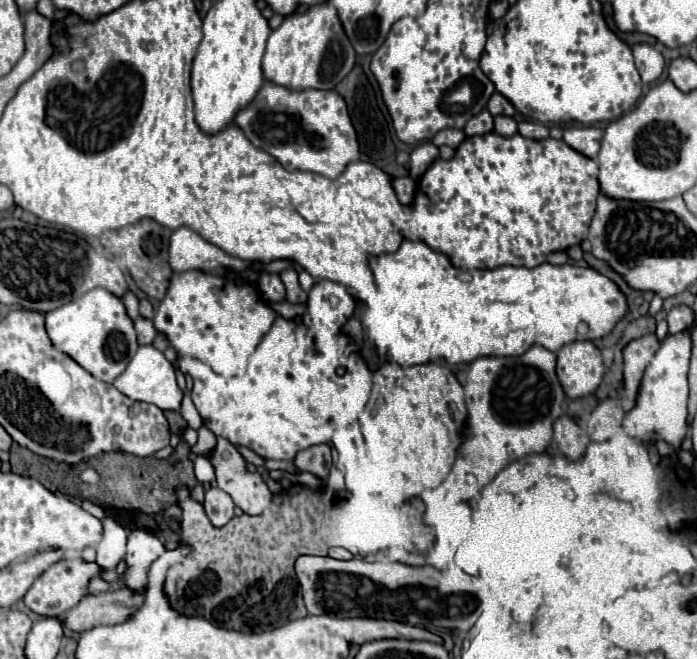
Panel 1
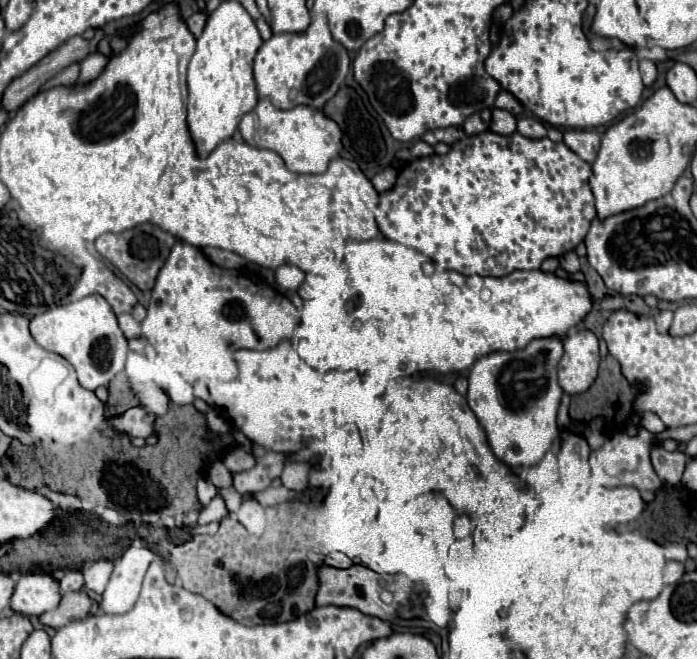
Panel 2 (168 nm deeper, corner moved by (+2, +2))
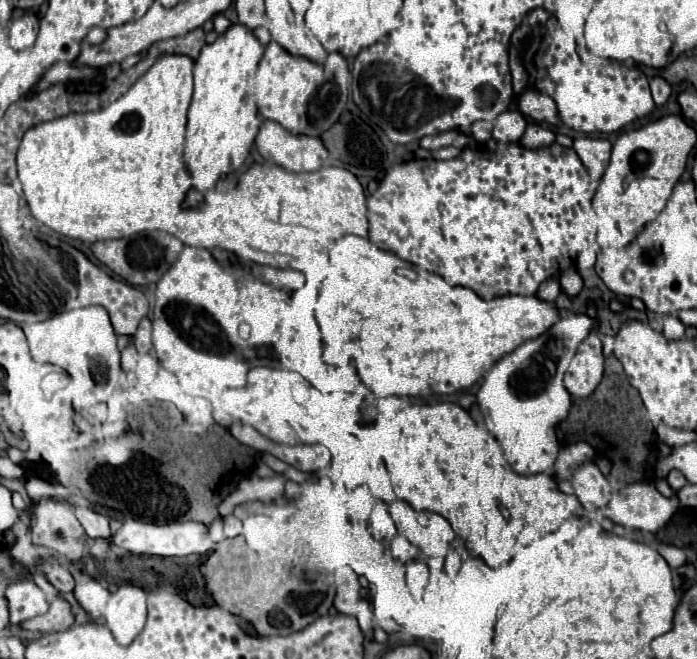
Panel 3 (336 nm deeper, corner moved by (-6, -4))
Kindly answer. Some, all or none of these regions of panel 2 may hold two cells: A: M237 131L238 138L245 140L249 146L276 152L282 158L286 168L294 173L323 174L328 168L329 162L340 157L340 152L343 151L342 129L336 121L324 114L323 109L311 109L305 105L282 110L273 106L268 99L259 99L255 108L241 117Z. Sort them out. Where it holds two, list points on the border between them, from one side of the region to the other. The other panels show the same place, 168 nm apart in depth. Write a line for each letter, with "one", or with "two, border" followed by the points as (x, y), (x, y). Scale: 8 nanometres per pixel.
A: one

